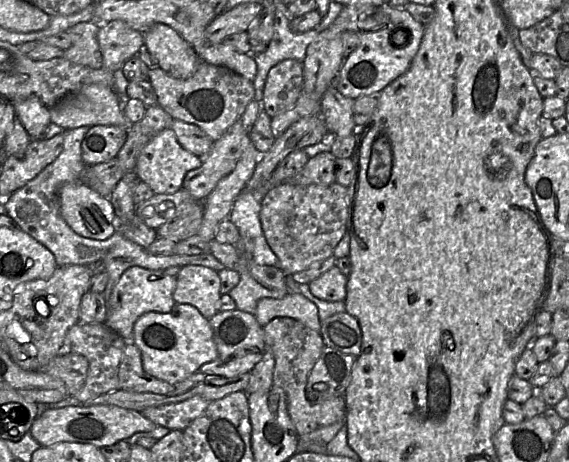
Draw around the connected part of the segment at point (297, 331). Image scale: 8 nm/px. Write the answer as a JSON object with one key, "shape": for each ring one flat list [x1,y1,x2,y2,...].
{"shape":[[276,317,262,328,266,348,274,357,273,385,283,389,286,395,287,411,298,438,320,427,345,419,344,396,331,397,319,403,311,403,305,396,308,375,325,347,320,333,289,317]]}

